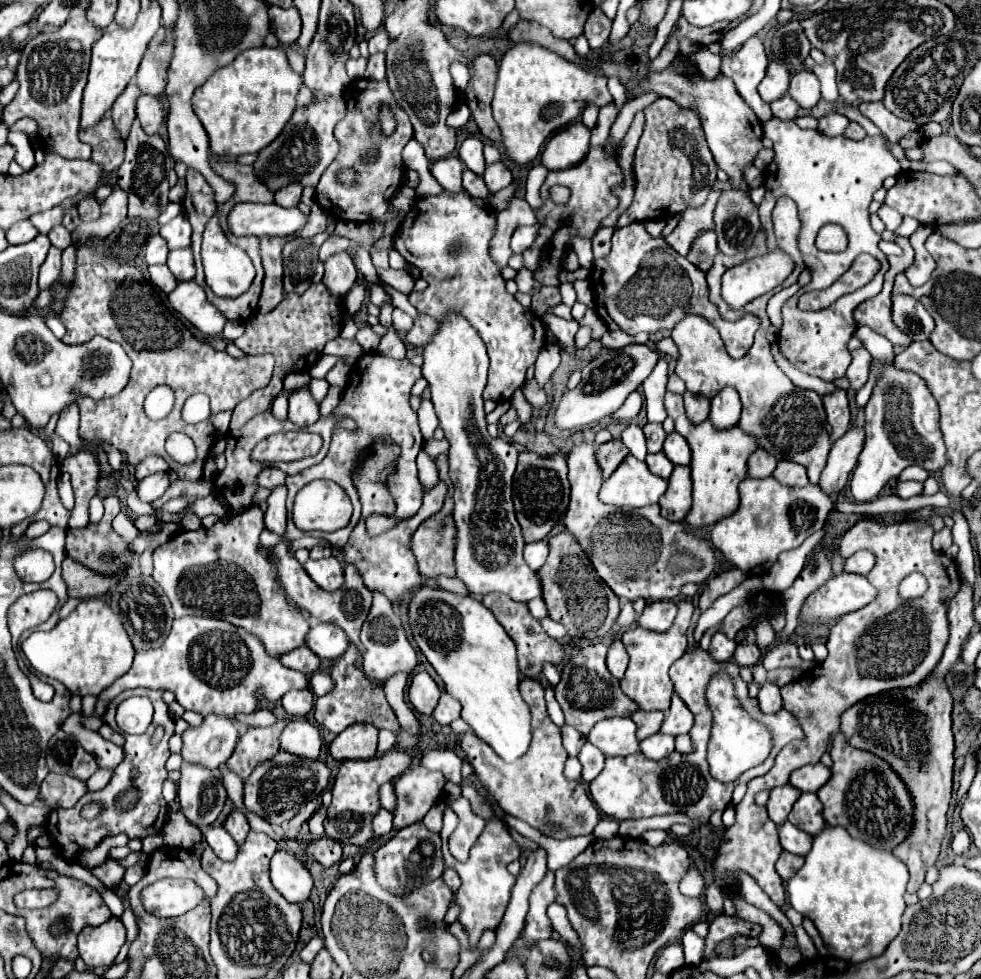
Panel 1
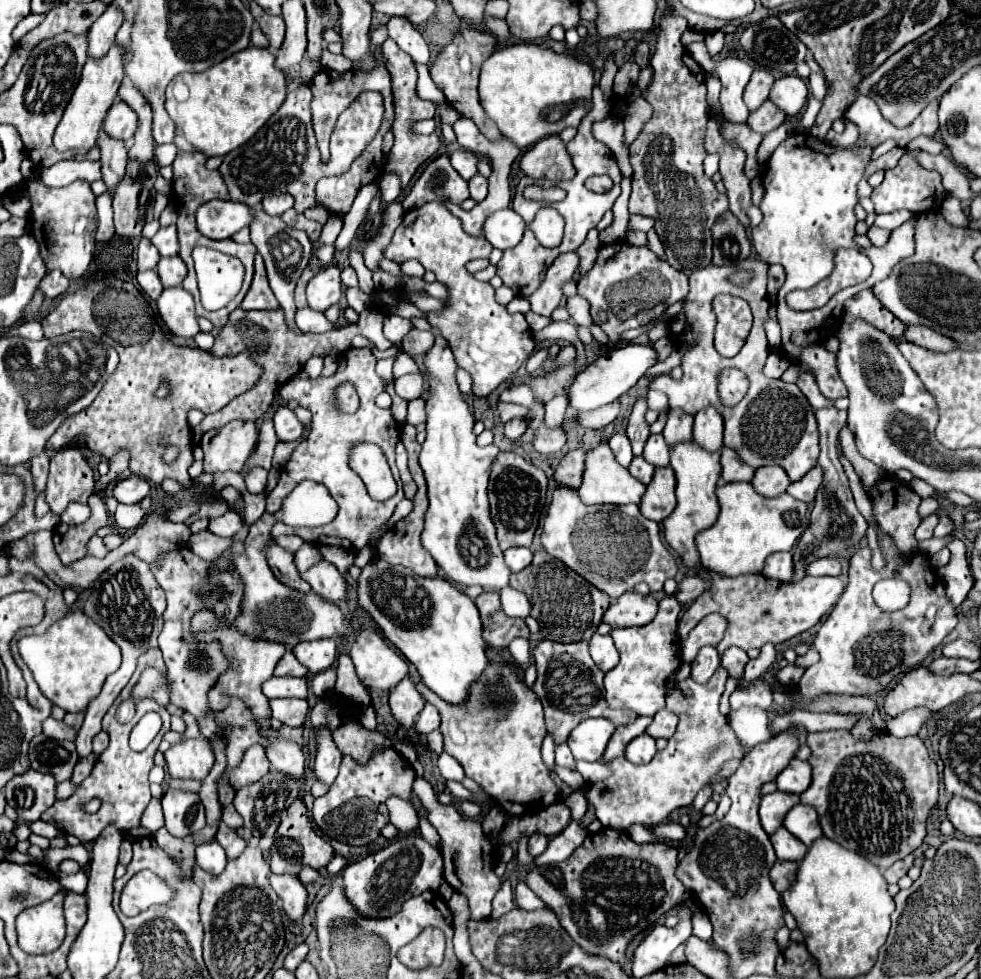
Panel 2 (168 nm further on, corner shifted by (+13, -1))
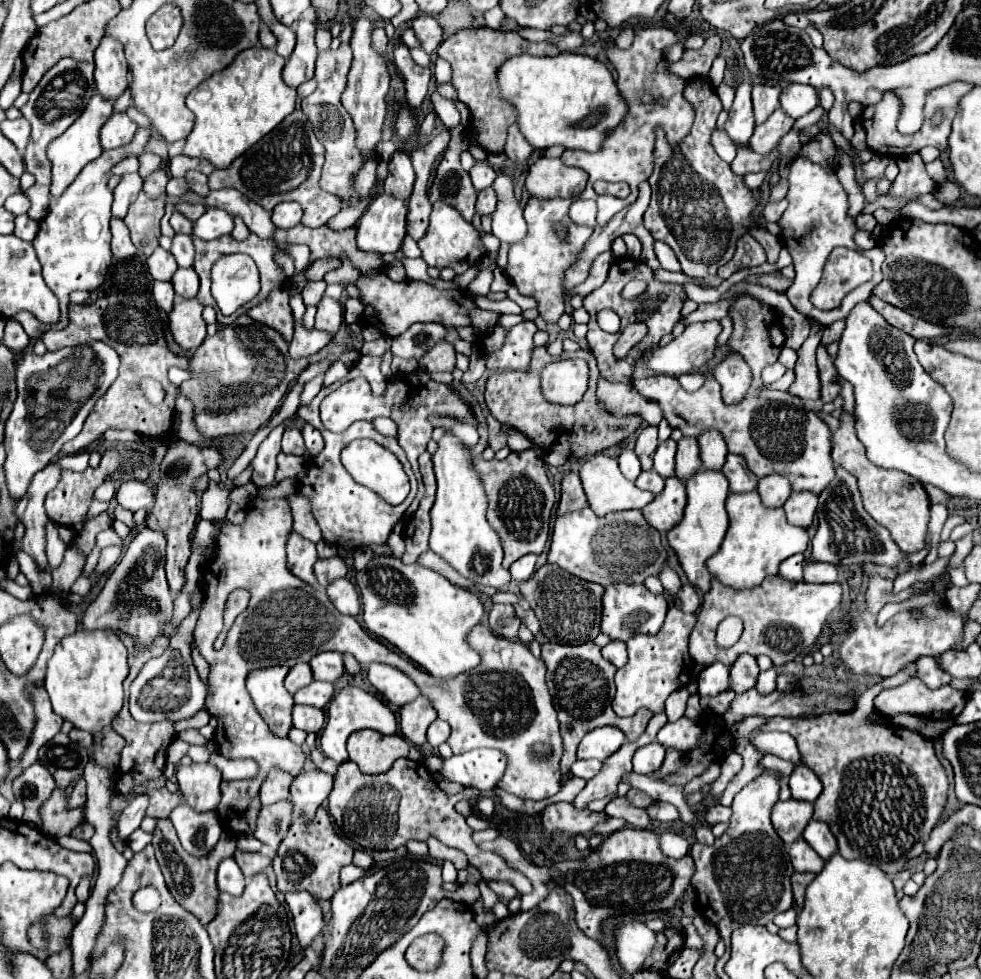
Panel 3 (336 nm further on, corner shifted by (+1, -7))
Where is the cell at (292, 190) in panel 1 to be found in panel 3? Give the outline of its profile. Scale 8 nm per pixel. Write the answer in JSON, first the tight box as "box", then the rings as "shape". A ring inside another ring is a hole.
{"box":[272,203,302,229],"shape":[[[280,203],[272,211],[272,221],[278,229],[290,229],[302,219],[302,207],[298,203]]]}

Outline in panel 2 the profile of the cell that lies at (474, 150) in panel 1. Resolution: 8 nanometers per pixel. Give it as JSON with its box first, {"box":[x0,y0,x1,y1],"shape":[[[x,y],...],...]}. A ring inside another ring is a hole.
{"box":[450,149,478,181],"shape":[[[456,149],[456,151],[450,155],[450,161],[452,161],[454,169],[456,169],[466,181],[478,173],[478,169],[476,169],[476,165],[478,165],[478,157],[476,157],[472,151]]]}

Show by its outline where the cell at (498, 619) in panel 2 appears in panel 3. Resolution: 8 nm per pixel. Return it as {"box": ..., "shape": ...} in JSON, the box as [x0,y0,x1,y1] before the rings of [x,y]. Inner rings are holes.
{"box":[490,605,522,641],"shape":[[[492,605],[492,609],[490,609],[490,629],[496,635],[514,641],[514,639],[518,639],[520,625],[522,625],[522,621],[516,617],[516,611],[514,611],[512,605]]]}

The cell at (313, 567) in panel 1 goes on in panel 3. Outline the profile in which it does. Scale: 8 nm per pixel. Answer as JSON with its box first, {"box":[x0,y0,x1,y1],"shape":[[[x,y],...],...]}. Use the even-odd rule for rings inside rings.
{"box":[326,577,360,615],"shape":[[[342,577],[342,579],[336,579],[332,581],[328,587],[326,587],[326,593],[330,597],[330,601],[334,603],[334,607],[344,613],[344,615],[358,615],[360,611],[360,593],[356,589],[356,585]]]}

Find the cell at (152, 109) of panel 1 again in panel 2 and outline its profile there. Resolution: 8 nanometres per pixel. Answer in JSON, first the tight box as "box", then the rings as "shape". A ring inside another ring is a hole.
{"box":[102,101,138,141],"shape":[[[116,101],[108,109],[108,115],[106,115],[106,121],[102,123],[102,129],[106,133],[110,133],[110,137],[114,137],[114,139],[130,141],[134,137],[136,123],[138,123],[136,113],[124,101]]]}

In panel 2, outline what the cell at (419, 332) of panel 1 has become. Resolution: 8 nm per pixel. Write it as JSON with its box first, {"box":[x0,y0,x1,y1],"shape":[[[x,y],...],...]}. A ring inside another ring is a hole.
{"box":[402,329,434,357],"shape":[[[412,329],[402,341],[402,351],[408,353],[410,357],[418,357],[424,355],[430,349],[430,345],[434,345],[434,335],[430,331]]]}

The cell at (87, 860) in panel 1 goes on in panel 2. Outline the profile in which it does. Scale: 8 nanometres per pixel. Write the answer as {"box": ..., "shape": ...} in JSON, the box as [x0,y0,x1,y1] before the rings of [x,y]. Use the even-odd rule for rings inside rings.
{"box":[58,871,88,893],"shape":[[[78,871],[76,875],[64,875],[64,873],[60,873],[60,875],[58,875],[58,881],[60,881],[66,889],[70,889],[70,891],[74,891],[74,893],[84,893],[84,891],[86,891],[86,883],[88,883],[88,877],[84,875],[84,871]]]}

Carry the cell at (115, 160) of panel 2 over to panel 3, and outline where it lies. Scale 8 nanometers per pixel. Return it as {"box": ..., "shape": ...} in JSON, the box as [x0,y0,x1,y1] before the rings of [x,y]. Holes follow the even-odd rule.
{"box":[112,173,142,219],"shape":[[[126,173],[126,175],[122,175],[118,187],[114,189],[112,215],[124,219],[130,203],[138,197],[140,189],[142,189],[142,177],[138,173]]]}

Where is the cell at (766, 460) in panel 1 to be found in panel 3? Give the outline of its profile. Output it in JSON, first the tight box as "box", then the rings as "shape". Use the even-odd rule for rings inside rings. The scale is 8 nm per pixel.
{"box":[722,455,758,493],"shape":[[[728,455],[722,473],[726,475],[728,483],[730,483],[730,491],[734,493],[748,493],[754,491],[758,487],[758,477],[746,467],[744,459],[738,455]]]}

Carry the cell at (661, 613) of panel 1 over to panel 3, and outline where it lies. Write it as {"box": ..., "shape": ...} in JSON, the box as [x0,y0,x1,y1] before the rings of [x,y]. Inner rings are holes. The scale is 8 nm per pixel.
{"box":[602,585,668,641],"shape":[[[606,585],[604,601],[602,601],[602,633],[610,635],[610,639],[628,641],[636,633],[656,635],[664,623],[668,601],[662,595],[652,595],[644,585]]]}

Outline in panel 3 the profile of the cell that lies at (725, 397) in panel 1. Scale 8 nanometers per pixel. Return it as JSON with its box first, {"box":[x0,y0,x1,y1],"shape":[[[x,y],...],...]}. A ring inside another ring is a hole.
{"box":[698,429,728,469],"shape":[[[710,429],[698,437],[698,445],[700,445],[702,465],[706,469],[722,469],[728,455],[722,433],[718,433],[718,429]]]}

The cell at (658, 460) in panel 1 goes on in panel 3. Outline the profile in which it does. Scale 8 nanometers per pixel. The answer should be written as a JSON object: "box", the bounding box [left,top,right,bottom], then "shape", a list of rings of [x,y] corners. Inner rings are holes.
{"box":[636,469,664,495],"shape":[[[650,469],[650,471],[642,471],[642,473],[638,475],[636,485],[638,485],[640,489],[648,489],[648,491],[652,491],[654,495],[658,495],[658,493],[664,489],[664,479],[662,479],[654,469]]]}

